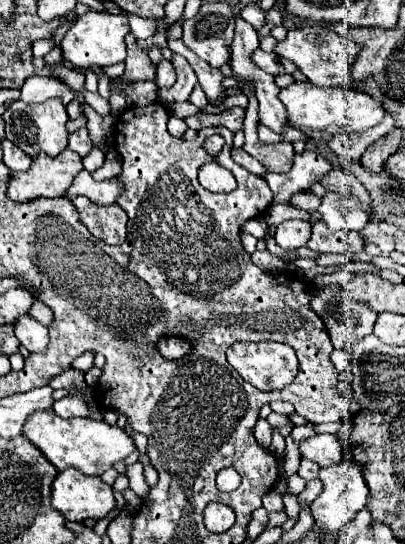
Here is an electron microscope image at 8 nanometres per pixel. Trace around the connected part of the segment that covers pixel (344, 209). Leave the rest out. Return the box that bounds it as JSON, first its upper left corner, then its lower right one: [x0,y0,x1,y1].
[321,192,369,230]

